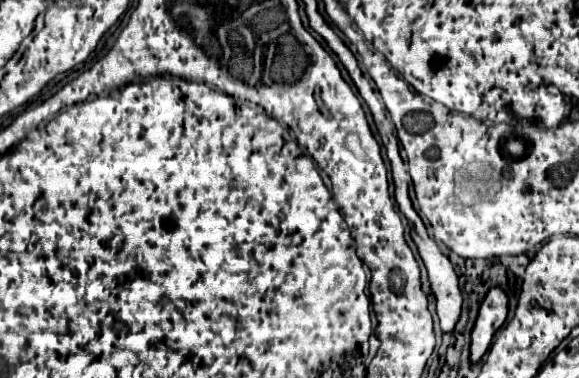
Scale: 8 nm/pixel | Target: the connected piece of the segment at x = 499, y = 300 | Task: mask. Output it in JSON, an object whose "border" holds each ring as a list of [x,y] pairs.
{"border":[[[492,288],[480,306],[480,314],[472,330],[470,344],[472,362],[478,362],[484,356],[484,352],[492,342],[492,336],[506,322],[506,316],[508,316],[508,296],[502,288]]]}

